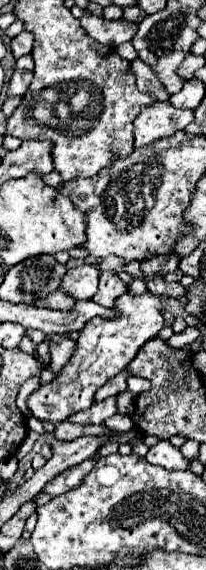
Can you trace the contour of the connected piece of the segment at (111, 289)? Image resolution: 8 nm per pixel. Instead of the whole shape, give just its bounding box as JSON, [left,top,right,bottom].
[93,271,127,307]

